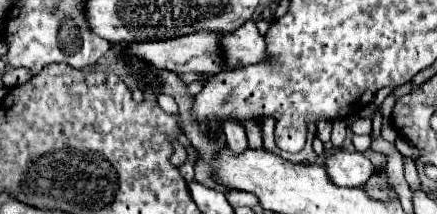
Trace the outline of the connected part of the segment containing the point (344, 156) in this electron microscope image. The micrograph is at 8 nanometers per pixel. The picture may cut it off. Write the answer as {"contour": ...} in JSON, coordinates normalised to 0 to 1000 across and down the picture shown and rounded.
{"contour":[[[771,701],[744,748],[744,794],[767,860],[780,869],[835,869],[858,813],[858,776],[826,710]]]}

